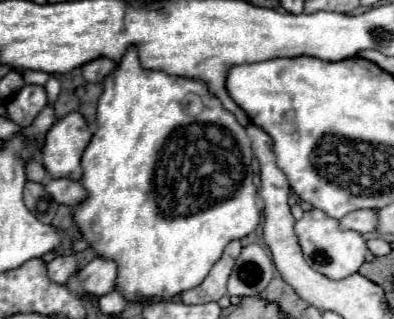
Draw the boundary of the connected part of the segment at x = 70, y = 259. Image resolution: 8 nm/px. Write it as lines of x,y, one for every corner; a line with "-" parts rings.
73,253
71,255
59,255
51,263
47,263
49,279
53,279
55,283
67,283
69,277
77,271
77,265
79,265
79,261

